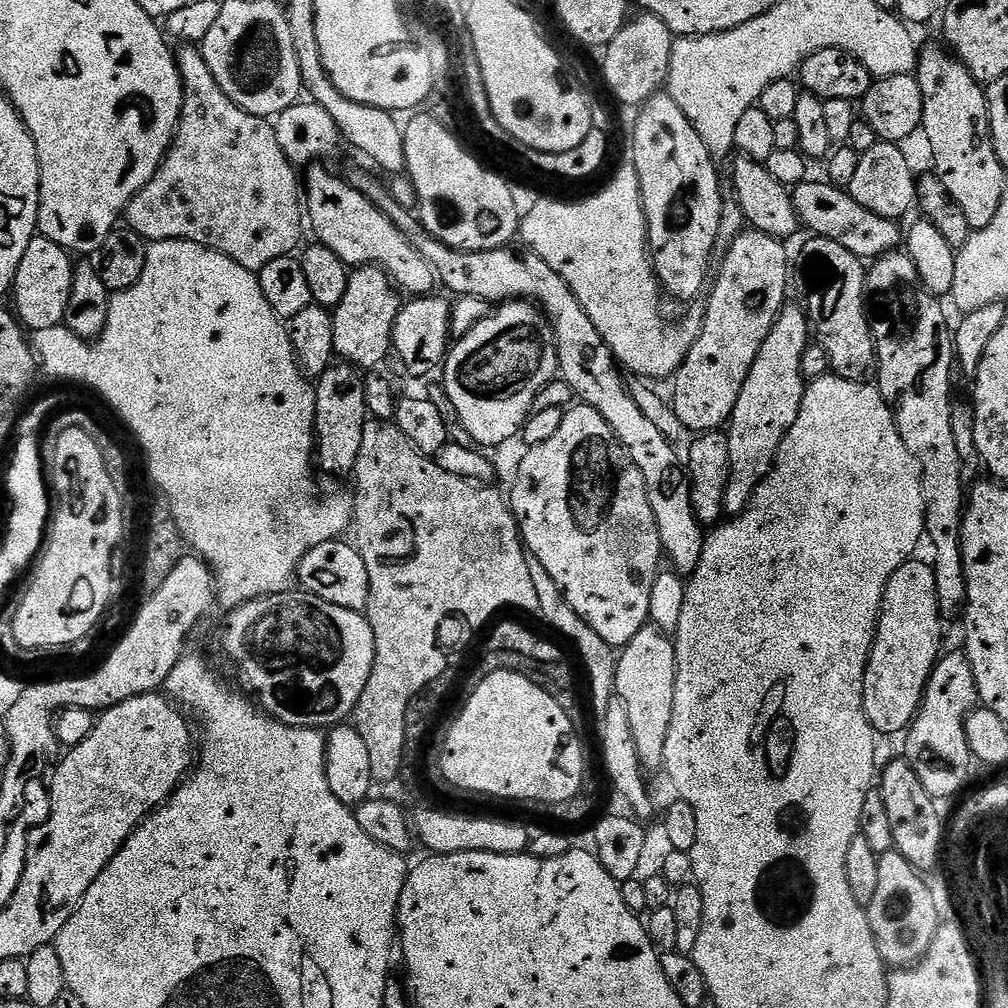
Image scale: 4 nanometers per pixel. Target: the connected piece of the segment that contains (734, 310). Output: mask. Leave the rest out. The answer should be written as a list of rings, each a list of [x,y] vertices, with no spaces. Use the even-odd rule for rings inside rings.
[[[745,230],[729,243],[729,250],[722,262],[718,278],[713,281],[712,294],[708,300],[704,322],[698,338],[689,345],[686,358],[673,377],[674,398],[672,405],[685,431],[695,435],[719,431],[731,420],[738,395],[749,376],[750,367],[757,358],[773,324],[787,303],[788,297],[788,254],[781,241],[755,230]]]

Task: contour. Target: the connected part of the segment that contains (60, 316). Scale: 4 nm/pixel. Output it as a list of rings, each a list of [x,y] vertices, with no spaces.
[[[45,236],[32,237],[30,246],[26,246],[26,254],[22,254],[22,262],[18,262],[18,274],[10,293],[11,299],[16,299],[15,315],[25,329],[35,333],[63,325],[66,306],[70,302],[73,267],[73,257],[65,248]]]

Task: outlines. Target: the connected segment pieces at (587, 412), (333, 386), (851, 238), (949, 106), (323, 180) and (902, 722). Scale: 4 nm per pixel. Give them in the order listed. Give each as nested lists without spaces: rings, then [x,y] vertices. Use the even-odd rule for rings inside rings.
[[[577,403],[569,407],[562,418],[562,426],[558,426],[558,431],[547,442],[531,445],[527,451],[528,453],[520,460],[520,469],[516,472],[516,485],[512,488],[512,496],[510,492],[512,512],[516,515],[516,524],[520,527],[520,538],[524,541],[524,547],[531,555],[538,558],[538,562],[542,562],[542,566],[546,566],[546,574],[554,578],[558,590],[562,590],[566,602],[570,602],[578,618],[582,618],[582,622],[586,622],[586,626],[590,626],[590,630],[594,630],[594,634],[598,634],[602,642],[606,642],[614,650],[622,650],[634,638],[634,634],[638,634],[638,630],[642,630],[649,623],[650,590],[654,590],[654,578],[662,571],[660,535],[654,510],[650,510],[646,482],[636,463],[629,458],[628,451],[620,444],[616,434],[610,430],[606,418],[602,418],[602,414],[598,414],[598,410],[594,410],[588,404]]]
[[[347,362],[327,368],[315,381],[316,389],[316,450],[318,468],[324,474],[351,473],[356,466],[358,450],[362,450],[362,430],[368,425],[369,414],[364,393],[365,377],[361,369]]]
[[[812,178],[803,184],[796,185],[795,188],[791,189],[791,193],[794,210],[798,214],[803,227],[809,228],[809,233],[830,238],[830,242],[838,242],[838,246],[846,246],[846,250],[850,250],[850,254],[854,254],[860,260],[872,262],[881,256],[887,256],[890,252],[897,251],[901,247],[902,228],[900,232],[899,227],[901,225],[897,221],[887,220],[862,206],[858,206],[858,202],[854,202],[854,198],[847,190],[838,188],[835,184],[827,182],[819,184],[815,178]]]
[[[943,43],[940,44],[928,44],[925,48],[923,45],[916,62],[914,75],[924,95],[922,136],[928,139],[928,148],[936,163],[935,176],[946,186],[950,198],[962,206],[966,222],[973,230],[985,228],[998,214],[1002,194],[1006,191],[1006,168],[994,150],[985,85],[976,80]]]
[[[320,162],[307,169],[308,177],[303,177],[302,188],[306,193],[306,220],[319,243],[325,244],[342,262],[349,266],[375,266],[390,277],[393,285],[401,293],[409,292],[412,298],[427,296],[437,287],[436,272],[418,254],[418,250],[396,228],[394,222],[370,198],[357,190],[355,183],[343,180],[324,169]]]
[[[920,558],[907,560],[890,578],[886,586],[884,601],[880,607],[880,621],[876,624],[876,641],[872,644],[872,653],[866,666],[864,679],[864,709],[870,726],[881,737],[892,736],[895,732],[907,733],[916,718],[916,712],[924,701],[924,687],[932,673],[932,665],[940,659],[940,623],[942,617],[938,606],[938,590],[934,582],[934,567],[923,564]]]

